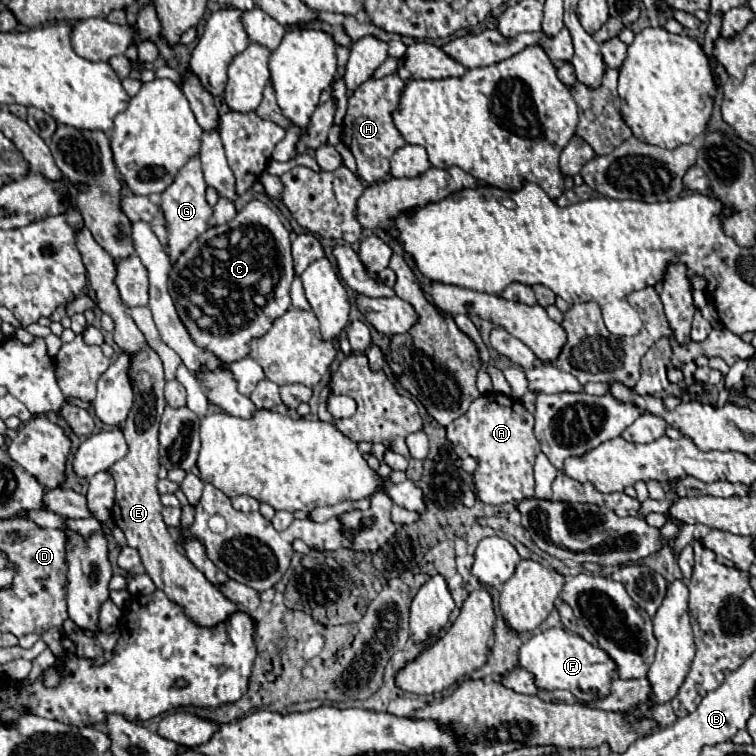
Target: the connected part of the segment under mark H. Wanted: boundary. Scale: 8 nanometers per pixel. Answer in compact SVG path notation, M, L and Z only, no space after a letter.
M387 75L383 79L369 79L353 95L349 97L349 109L343 119L341 141L349 147L357 161L357 175L365 183L377 183L385 179L389 173L389 159L391 155L405 145L403 135L397 131L393 123L393 111L399 107L401 91L405 89L405 81L399 75Z

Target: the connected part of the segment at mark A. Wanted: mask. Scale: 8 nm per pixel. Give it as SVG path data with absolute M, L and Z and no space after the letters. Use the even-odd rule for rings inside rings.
M503 393L479 395L465 415L447 427L447 439L457 457L471 455L479 461L473 473L477 497L487 505L515 503L533 497L533 463L537 457L537 437L533 435L533 415L515 397Z

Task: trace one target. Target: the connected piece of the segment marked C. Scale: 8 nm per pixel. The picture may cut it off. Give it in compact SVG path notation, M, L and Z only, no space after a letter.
M253 199L235 215L233 221L221 227L211 227L191 243L191 247L177 259L169 273L169 293L175 301L181 321L191 333L191 339L199 347L213 351L223 363L233 363L247 357L249 341L269 331L273 319L291 307L289 289L293 277L295 273L287 229L265 203Z

